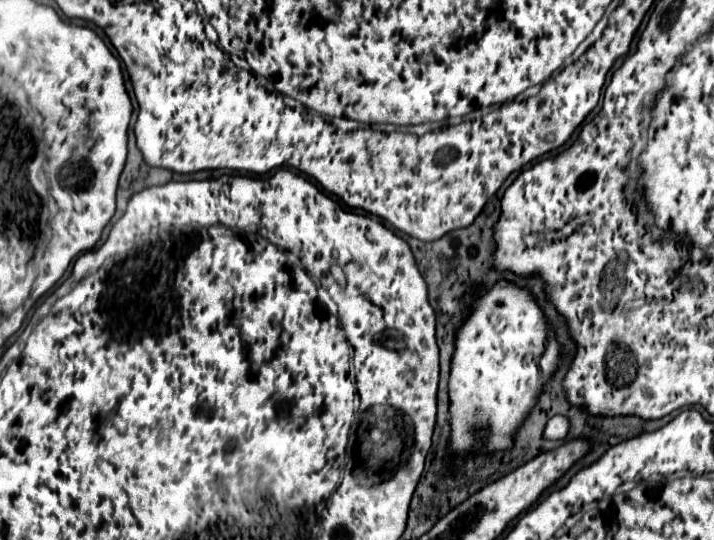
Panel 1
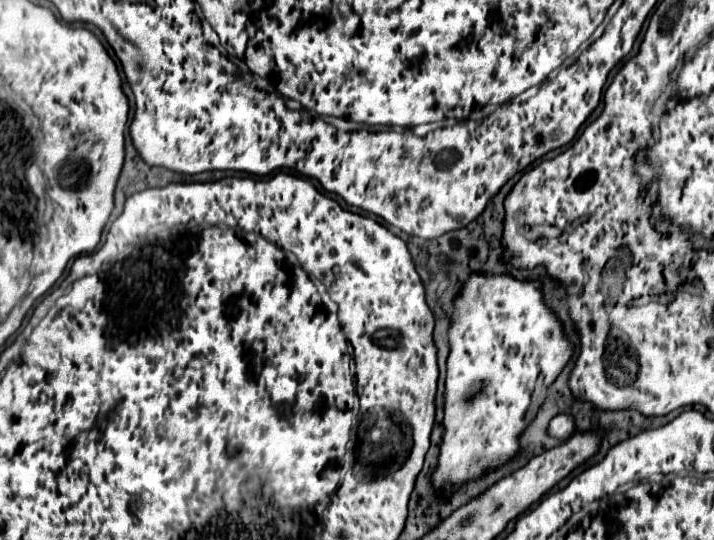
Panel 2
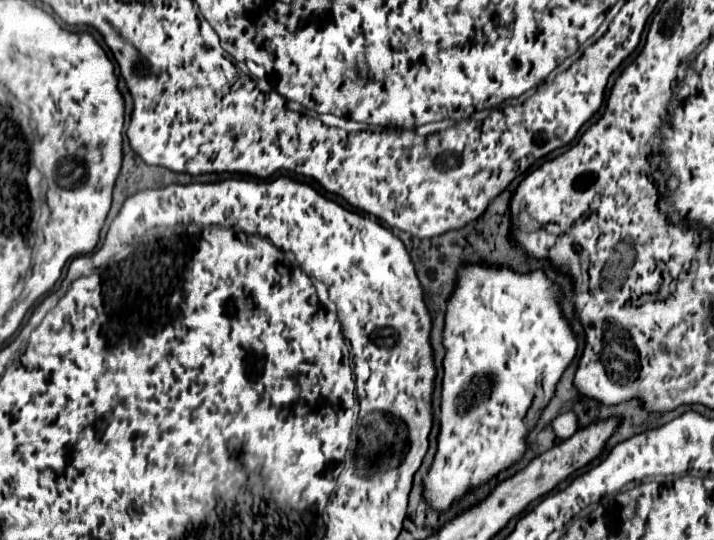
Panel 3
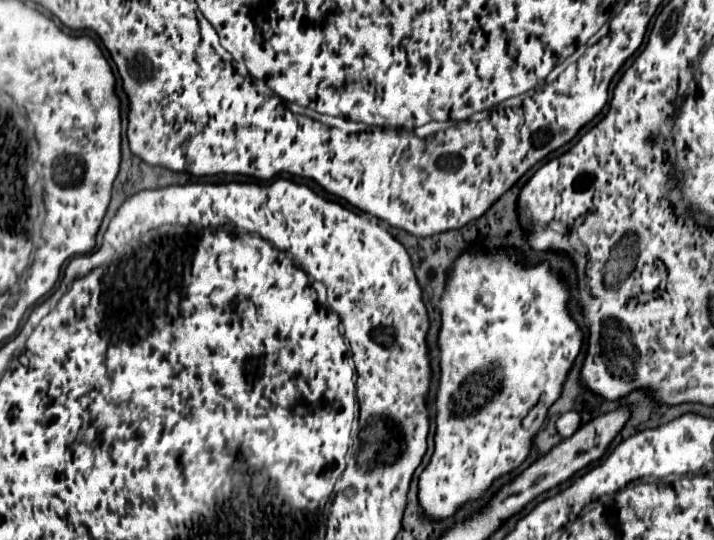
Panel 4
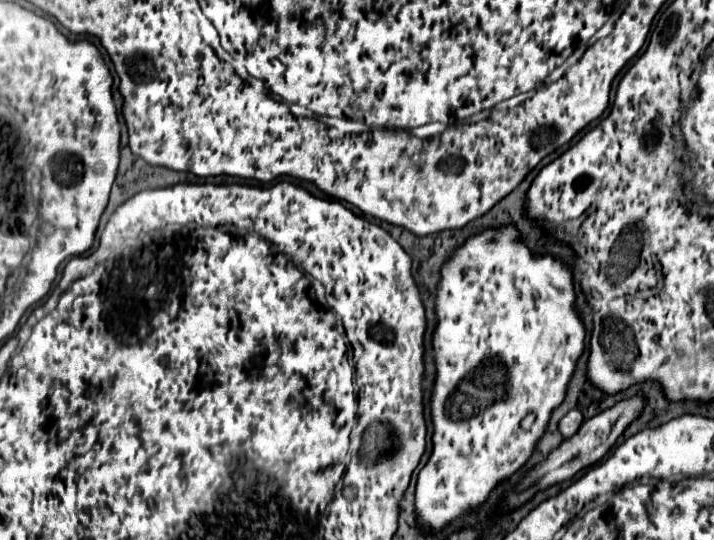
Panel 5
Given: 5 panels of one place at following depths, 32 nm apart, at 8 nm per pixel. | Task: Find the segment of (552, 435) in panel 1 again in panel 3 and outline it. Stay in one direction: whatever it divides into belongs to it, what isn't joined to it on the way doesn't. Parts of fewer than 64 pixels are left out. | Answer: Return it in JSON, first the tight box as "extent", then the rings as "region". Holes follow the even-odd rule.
{"extent":[552,412,578,440],"region":[[[564,412],[564,414],[556,416],[556,418],[552,420],[552,430],[554,430],[556,438],[560,438],[560,440],[570,438],[570,436],[578,430],[576,414],[574,414],[574,412]]]}

